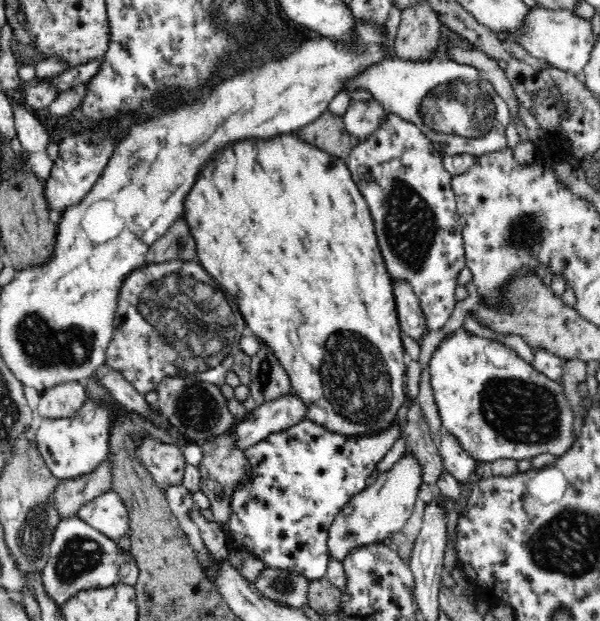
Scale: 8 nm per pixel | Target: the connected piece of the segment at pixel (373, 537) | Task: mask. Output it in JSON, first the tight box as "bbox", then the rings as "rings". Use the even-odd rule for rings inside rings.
{"bbox":[328,452,424,562],"rings":[[[404,452],[404,456],[390,468],[390,472],[380,474],[374,484],[370,484],[364,492],[354,496],[350,504],[346,504],[338,512],[328,532],[330,560],[344,562],[350,556],[350,552],[356,548],[362,548],[366,544],[388,542],[390,534],[400,532],[408,522],[408,518],[412,516],[414,504],[418,500],[418,490],[422,484],[424,480],[420,466],[408,452]]]}

